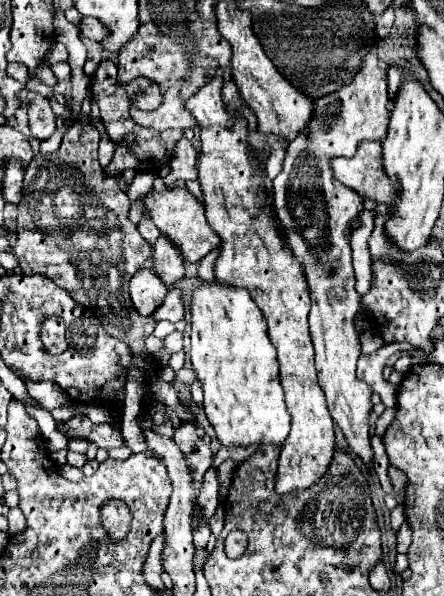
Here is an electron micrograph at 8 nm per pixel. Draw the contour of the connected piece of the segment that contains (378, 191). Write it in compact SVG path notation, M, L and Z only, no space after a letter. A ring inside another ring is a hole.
M362 142L352 158L332 158L332 172L336 180L352 188L360 196L374 198L380 204L392 200L392 182L384 176L380 142Z

